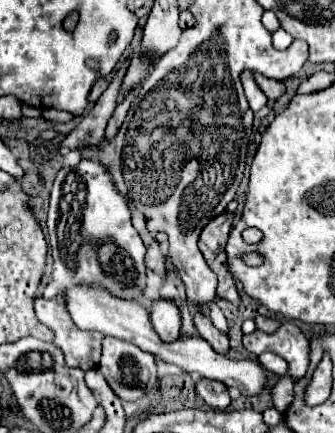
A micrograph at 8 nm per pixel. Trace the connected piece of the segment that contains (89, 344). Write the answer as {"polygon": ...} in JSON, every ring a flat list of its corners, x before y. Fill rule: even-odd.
{"polygon":[[54,296,50,300,38,298,34,302,34,310,38,320,52,328,54,346,64,352,68,366,78,366,82,370,98,366,104,334,74,328,62,296]]}

